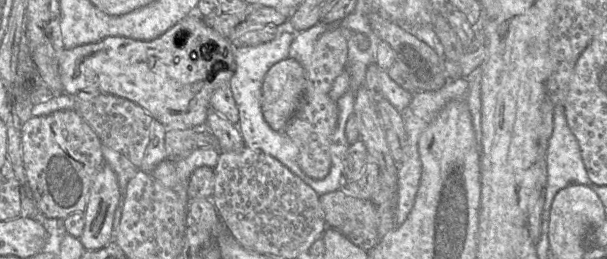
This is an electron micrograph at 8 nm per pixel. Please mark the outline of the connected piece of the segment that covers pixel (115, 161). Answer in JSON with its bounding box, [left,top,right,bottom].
[102,144,138,232]

